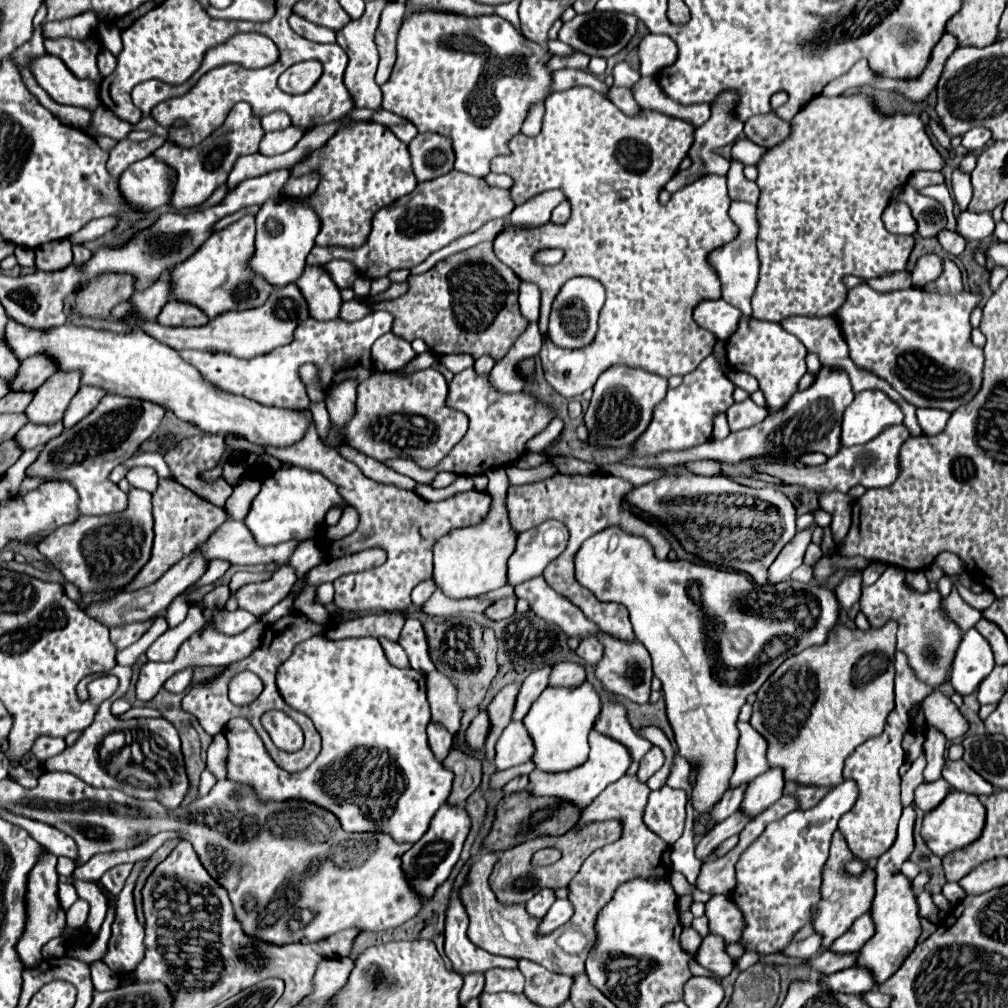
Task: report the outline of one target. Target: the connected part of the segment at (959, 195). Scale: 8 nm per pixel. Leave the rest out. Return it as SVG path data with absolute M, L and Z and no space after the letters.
M960 168L954 170L952 174L952 188L956 194L956 202L960 206L960 210L966 210L970 200L972 200L972 184L970 184L970 174L962 172Z

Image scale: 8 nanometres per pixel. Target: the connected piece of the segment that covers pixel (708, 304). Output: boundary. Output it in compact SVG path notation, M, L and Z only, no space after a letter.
M704 300L694 310L694 320L700 328L706 328L716 334L718 340L728 342L728 338L736 332L742 312L732 304L720 300Z

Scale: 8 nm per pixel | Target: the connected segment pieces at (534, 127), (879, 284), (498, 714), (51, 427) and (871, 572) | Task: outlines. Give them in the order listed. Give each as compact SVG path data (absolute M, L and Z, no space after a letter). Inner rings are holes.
M534 106L532 110L530 110L530 116L526 118L526 122L524 122L524 128L522 128L522 132L526 134L526 136L536 136L538 132L540 132L540 124L542 124L542 114L544 114L544 106Z
M896 272L890 276L870 280L870 288L878 290L878 292L892 292L892 290L902 290L902 288L910 288L910 286L912 286L910 272Z
M520 684L504 686L488 706L488 714L490 714L490 720L492 720L492 730L490 730L490 736L488 736L488 742L486 742L486 758L488 760L492 760L492 756L494 756L494 744L496 744L498 736L502 734L502 730L512 720L514 700L518 696L518 688L520 688Z
M28 422L18 434L16 434L16 440L18 444L24 448L24 450L30 450L38 444L44 444L52 438L56 438L58 434L62 434L62 422L54 422L54 424L34 424L34 422Z
M873 561L862 572L862 586L870 586L881 576L883 571L886 569L886 564L878 561Z

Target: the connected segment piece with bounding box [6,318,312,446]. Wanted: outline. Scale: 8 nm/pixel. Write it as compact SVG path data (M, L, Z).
M10 318L6 338L20 360L46 352L58 362L60 370L82 370L82 384L96 384L110 394L156 402L172 410L180 420L192 422L208 434L236 434L256 446L290 446L302 438L306 426L312 422L310 410L268 408L244 396L214 388L214 384L208 384L208 380L204 380L194 366L184 362L176 350L154 340L142 330L132 334L114 334L64 324L48 332L38 332L22 328L22 324Z

